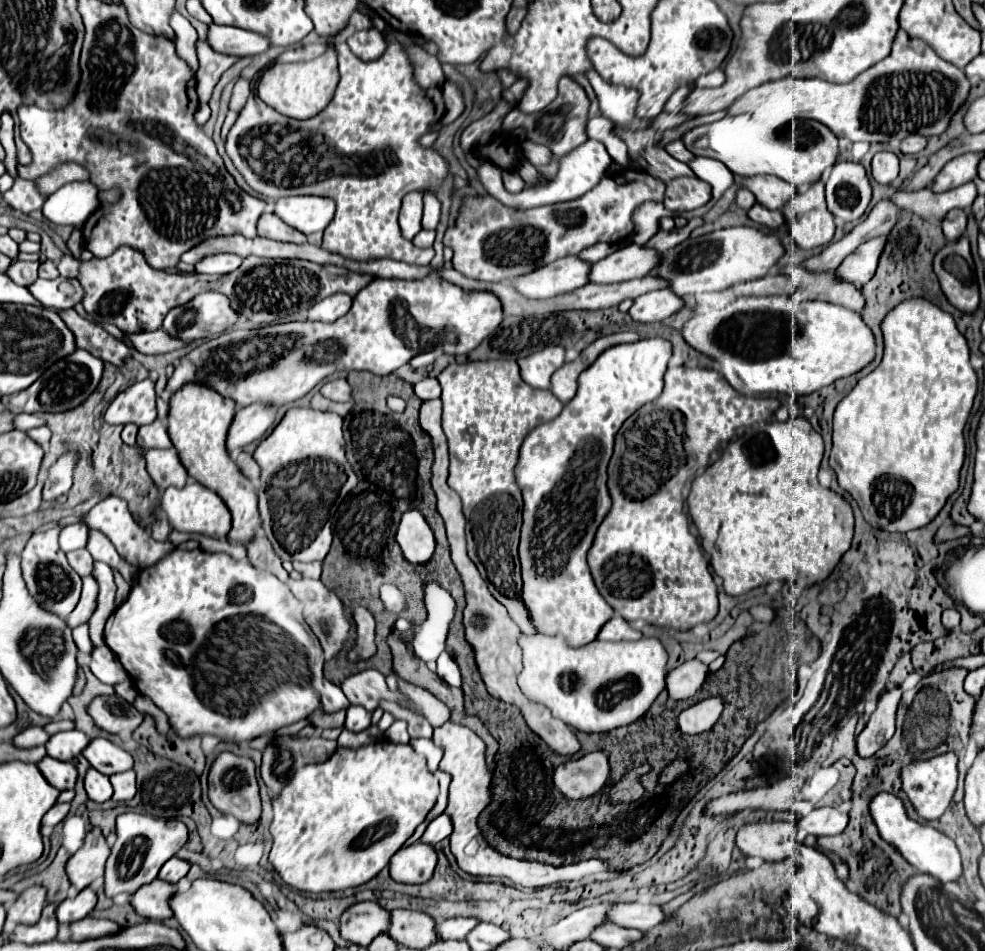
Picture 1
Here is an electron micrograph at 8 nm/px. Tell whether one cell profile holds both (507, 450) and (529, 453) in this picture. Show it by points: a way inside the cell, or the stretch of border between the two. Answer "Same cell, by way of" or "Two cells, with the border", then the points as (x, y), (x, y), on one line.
Two cells, with the border (520, 532), (523, 522), (523, 496), (515, 479), (515, 467), (519, 460), (520, 446), (524, 438), (537, 425), (554, 420), (562, 412), (563, 405)

